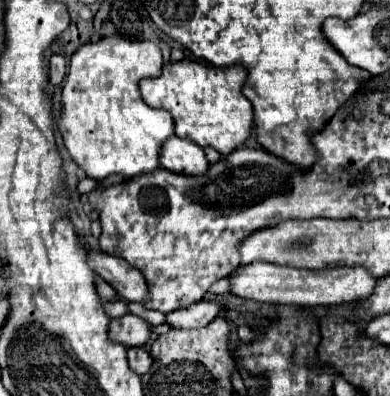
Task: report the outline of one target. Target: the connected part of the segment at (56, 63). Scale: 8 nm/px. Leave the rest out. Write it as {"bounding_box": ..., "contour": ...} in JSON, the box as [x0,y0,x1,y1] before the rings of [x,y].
{"bounding_box":[48,55,66,85],"contour":[[[52,55],[50,57],[50,73],[48,73],[50,83],[52,85],[60,85],[62,79],[64,79],[64,75],[66,75],[66,61],[64,61],[64,57]]]}

